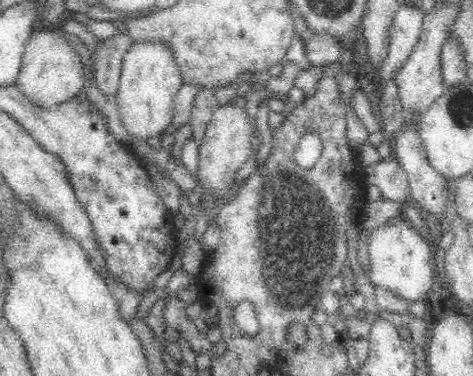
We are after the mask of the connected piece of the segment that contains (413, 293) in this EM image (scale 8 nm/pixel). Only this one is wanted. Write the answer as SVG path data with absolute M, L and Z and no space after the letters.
M404 215L394 217L375 228L368 236L368 243L371 266L369 280L374 287L389 290L410 304L429 297L430 287L436 280L434 249Z

